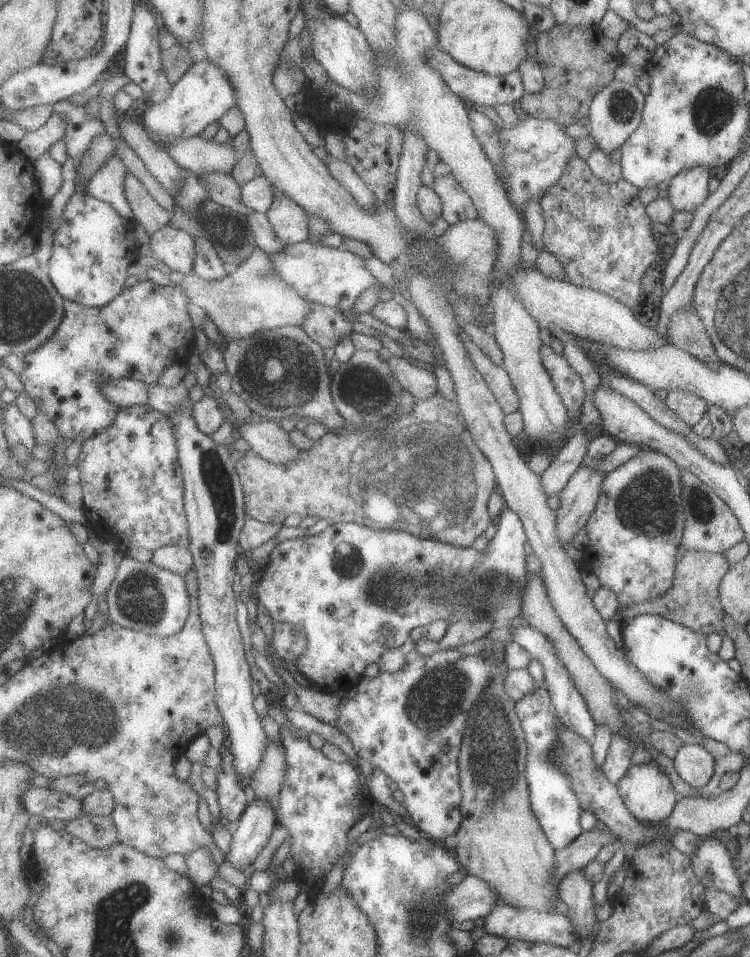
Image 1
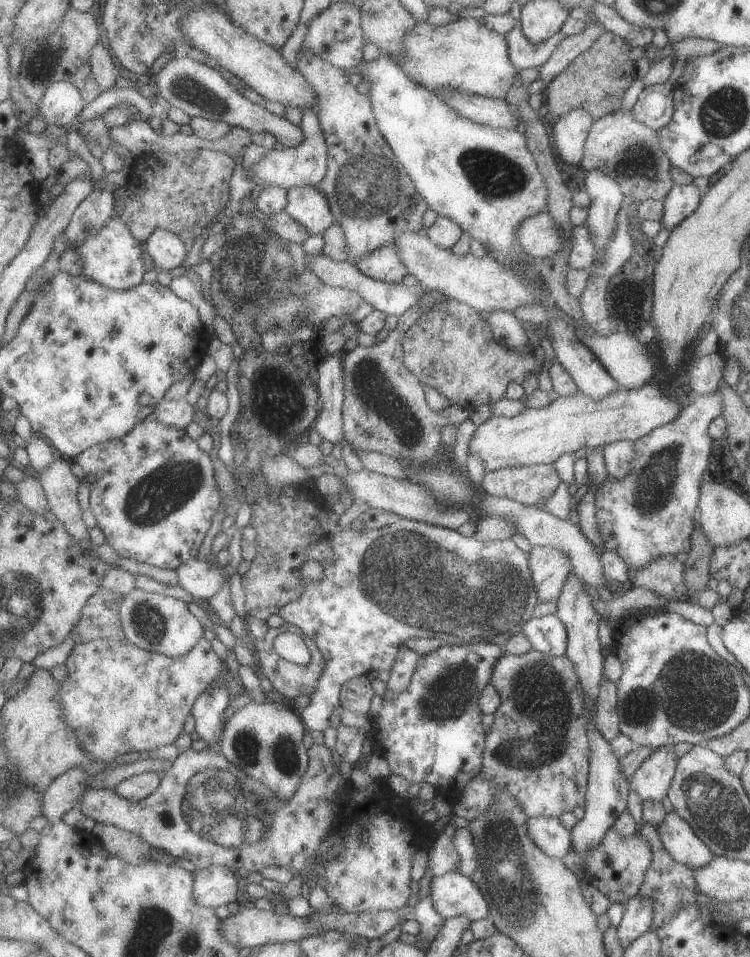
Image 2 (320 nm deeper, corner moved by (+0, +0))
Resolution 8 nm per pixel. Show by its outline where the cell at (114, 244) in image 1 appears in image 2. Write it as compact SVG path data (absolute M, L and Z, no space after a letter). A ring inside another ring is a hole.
M119 216L113 217L104 227L99 228L95 236L88 237L79 247L71 249L83 257L83 275L112 289L132 289L145 280L145 272L148 270L143 258L143 243L131 234L128 224Z

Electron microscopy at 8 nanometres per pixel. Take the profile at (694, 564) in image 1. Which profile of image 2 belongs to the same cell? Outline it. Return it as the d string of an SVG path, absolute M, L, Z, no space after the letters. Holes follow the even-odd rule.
M673 555L654 558L645 566L628 568L628 582L633 587L645 587L663 598L679 600L687 594L683 580L682 559Z

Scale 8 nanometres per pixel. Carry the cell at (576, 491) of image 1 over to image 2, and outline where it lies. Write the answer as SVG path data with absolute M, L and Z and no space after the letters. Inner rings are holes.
M533 545L526 551L529 554L530 573L534 574L534 583L538 587L539 602L556 602L571 572L570 560L551 547Z

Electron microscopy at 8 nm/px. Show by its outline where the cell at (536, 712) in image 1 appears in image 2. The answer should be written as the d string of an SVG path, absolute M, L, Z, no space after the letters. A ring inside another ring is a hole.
M529 817L526 829L539 850L551 858L563 858L572 846L570 832L555 817Z

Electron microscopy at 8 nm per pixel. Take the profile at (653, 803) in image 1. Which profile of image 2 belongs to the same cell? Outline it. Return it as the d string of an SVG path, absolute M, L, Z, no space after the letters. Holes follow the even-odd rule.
M672 746L654 749L630 776L630 790L634 790L642 802L661 801L674 775L677 759Z

